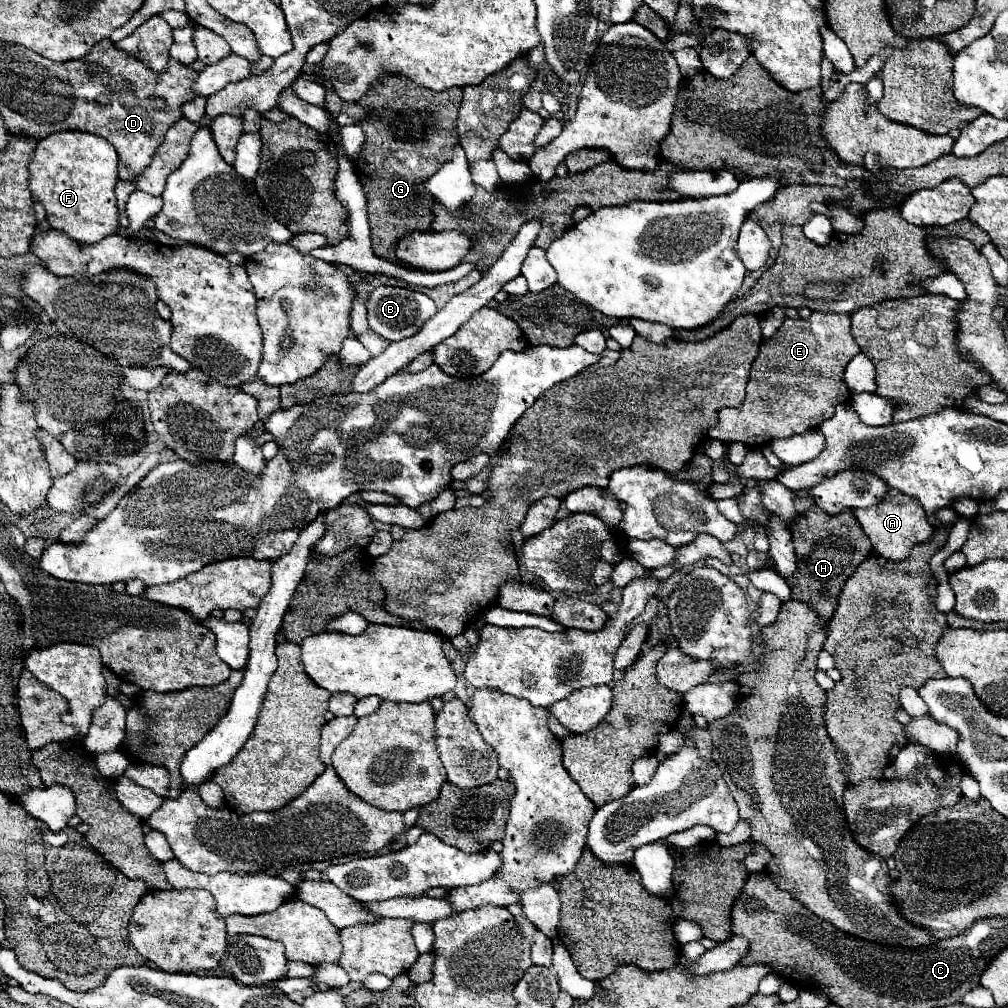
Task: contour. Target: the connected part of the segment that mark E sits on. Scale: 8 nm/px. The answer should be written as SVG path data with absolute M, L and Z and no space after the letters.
M812 312L808 320L802 318L784 318L782 326L774 336L760 344L760 352L754 358L750 368L750 380L746 386L746 400L738 410L720 410L718 424L708 428L708 436L724 444L742 442L748 448L760 448L774 438L790 438L806 430L818 428L824 420L834 416L834 406L850 400L850 392L844 384L844 368L852 356L860 352L858 344L850 334L850 316L848 314L824 314Z

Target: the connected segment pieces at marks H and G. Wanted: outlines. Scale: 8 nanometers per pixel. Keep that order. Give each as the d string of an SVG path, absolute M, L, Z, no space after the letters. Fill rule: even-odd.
M810 506L804 514L798 516L796 524L792 526L792 536L798 556L796 576L788 580L792 588L792 598L812 604L822 616L830 618L836 610L836 600L844 582L872 554L872 544L864 530L860 528L852 510L828 516L826 512L820 512L820 508L816 506ZM812 536L844 536L844 538L812 538Z
M390 76L388 80L374 84L358 102L372 114L370 122L360 122L366 134L366 146L362 148L362 158L356 162L356 172L368 194L368 220L372 230L372 250L376 256L398 264L396 256L392 256L396 240L414 230L430 230L430 222L434 220L430 210L432 196L422 190L422 184L440 168L440 164L452 160L452 150L458 144L456 118L462 95L462 88L432 92L412 84L412 80L404 80L402 76ZM406 110L426 110L434 114L432 124L428 124L428 132L420 142L390 136L390 122Z

